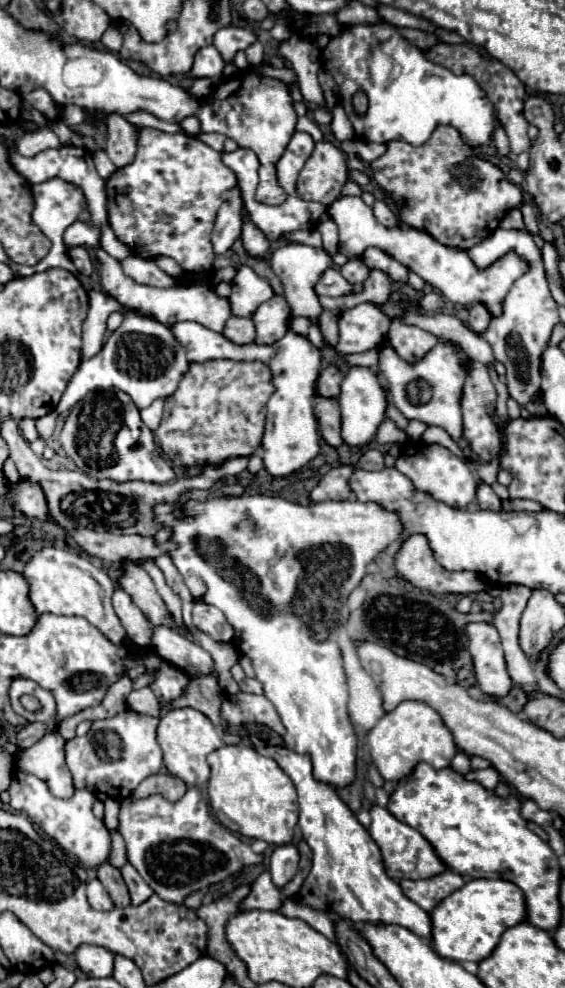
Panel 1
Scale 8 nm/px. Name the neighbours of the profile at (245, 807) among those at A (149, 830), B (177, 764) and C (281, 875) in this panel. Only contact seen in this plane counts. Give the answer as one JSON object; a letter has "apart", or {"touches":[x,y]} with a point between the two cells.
{"A":{"touches":[219,821]},"B":{"touches":[209,765]},"C":{"touches":[282,844]}}

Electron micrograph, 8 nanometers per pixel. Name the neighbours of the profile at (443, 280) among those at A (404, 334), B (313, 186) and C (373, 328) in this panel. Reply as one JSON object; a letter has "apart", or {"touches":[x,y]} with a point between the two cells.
{"A":"apart","B":{"touches":[333,201]},"C":"apart"}

